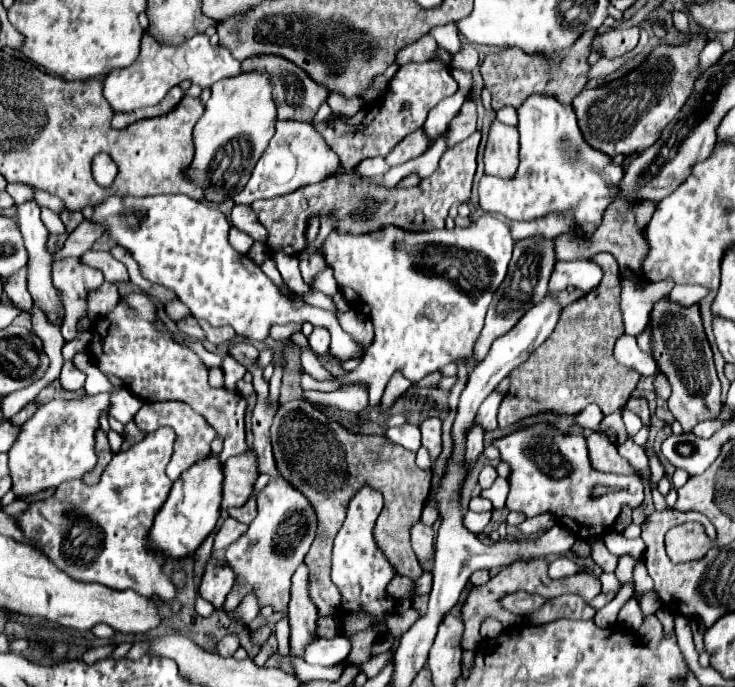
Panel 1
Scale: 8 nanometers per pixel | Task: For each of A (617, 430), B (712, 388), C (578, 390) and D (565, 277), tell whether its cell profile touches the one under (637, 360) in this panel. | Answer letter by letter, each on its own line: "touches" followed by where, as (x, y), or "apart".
A: apart
B: touches (655, 362)
C: touches (620, 362)
D: apart

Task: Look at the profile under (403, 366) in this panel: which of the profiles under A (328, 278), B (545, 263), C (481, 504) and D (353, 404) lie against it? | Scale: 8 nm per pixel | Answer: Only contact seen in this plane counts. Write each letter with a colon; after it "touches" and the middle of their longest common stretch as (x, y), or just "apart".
A: touches (334, 277)
B: touches (492, 298)
C: apart
D: touches (322, 391)

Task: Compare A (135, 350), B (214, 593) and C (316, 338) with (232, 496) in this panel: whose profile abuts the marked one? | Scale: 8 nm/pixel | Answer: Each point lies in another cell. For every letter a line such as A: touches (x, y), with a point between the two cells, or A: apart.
A: touches (236, 454)
B: apart
C: apart

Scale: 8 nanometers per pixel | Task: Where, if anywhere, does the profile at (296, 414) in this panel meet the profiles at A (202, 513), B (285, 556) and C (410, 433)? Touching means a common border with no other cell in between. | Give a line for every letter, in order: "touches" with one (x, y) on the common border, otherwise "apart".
A: apart
B: touches (309, 504)
C: touches (398, 444)

